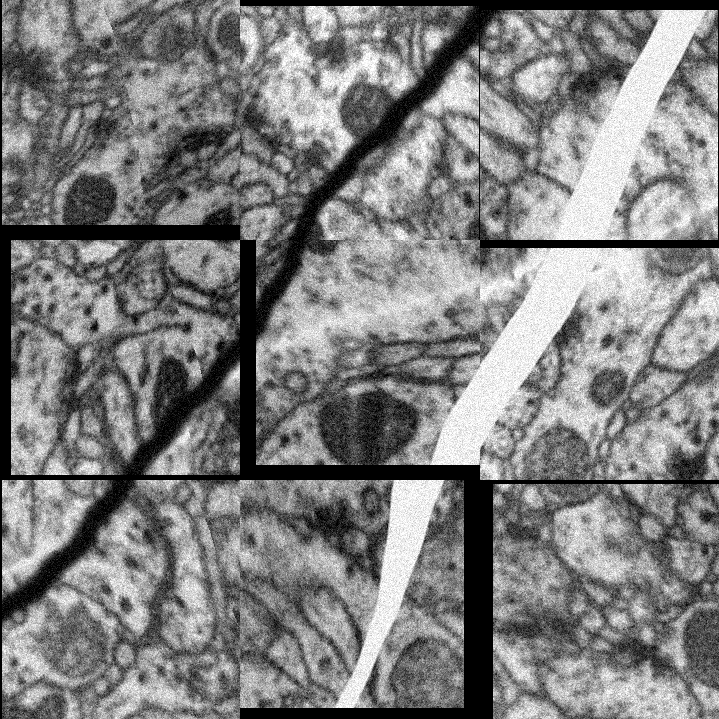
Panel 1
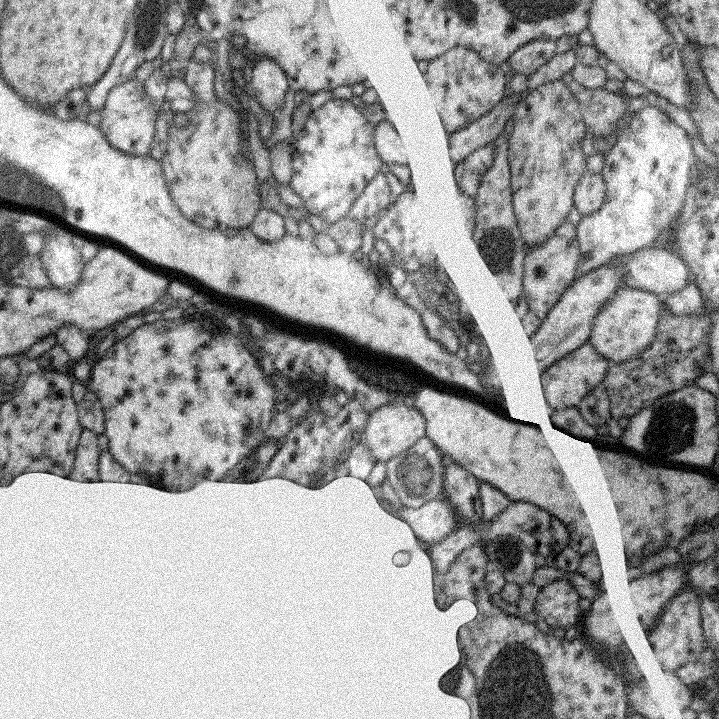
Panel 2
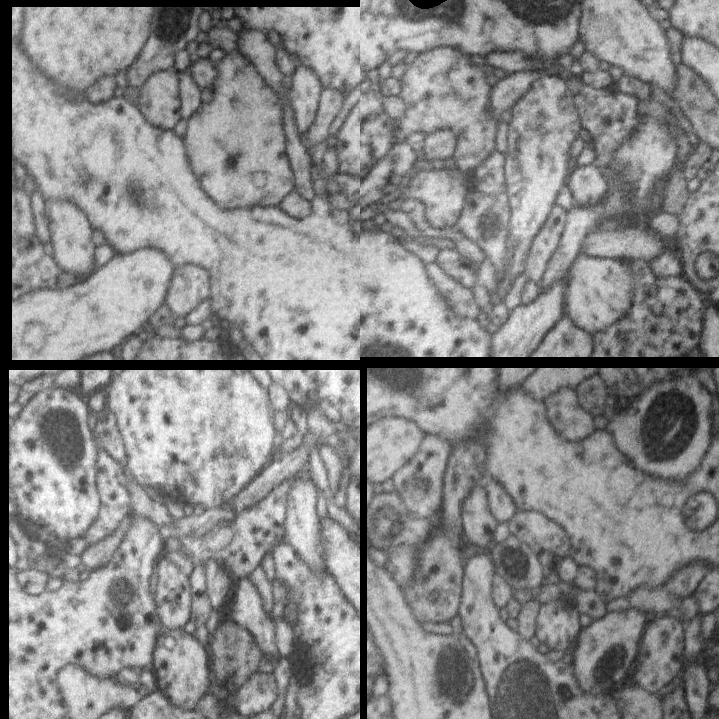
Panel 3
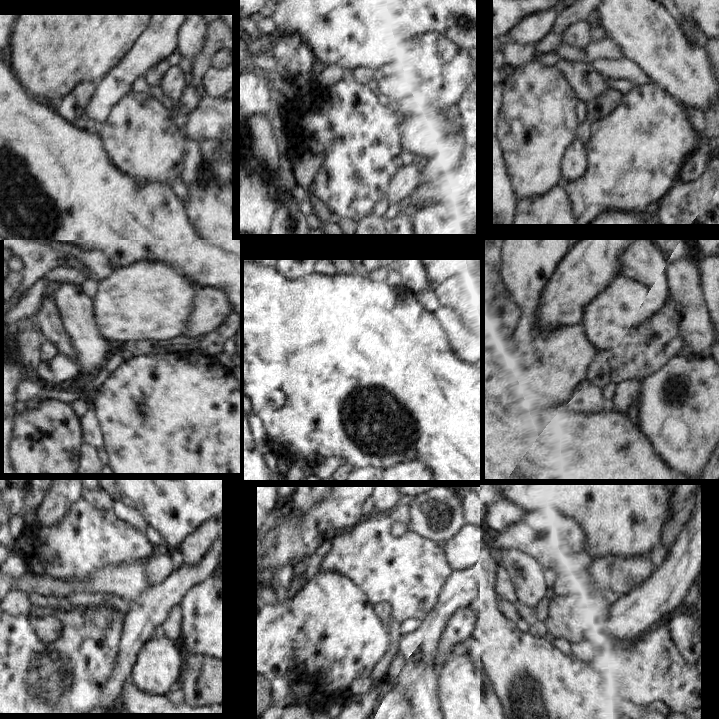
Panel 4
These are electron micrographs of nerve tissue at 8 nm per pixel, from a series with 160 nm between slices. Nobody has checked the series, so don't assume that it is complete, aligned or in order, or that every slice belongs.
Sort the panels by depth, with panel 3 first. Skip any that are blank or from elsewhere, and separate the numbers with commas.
3, 2, 4, 1

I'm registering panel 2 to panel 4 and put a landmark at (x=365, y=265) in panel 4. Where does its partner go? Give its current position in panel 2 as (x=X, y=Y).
(x=345, y=236)

